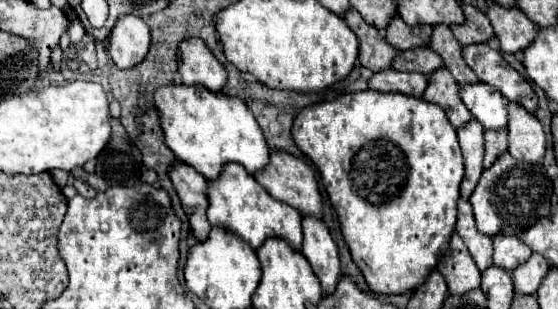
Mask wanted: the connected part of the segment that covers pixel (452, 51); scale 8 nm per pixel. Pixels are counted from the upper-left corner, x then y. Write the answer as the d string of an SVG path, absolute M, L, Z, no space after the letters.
M435 25L433 27L433 37L431 37L431 45L429 47L443 57L445 67L451 71L451 75L457 79L457 83L461 87L479 83L477 75L473 73L473 69L465 63L465 59L461 55L463 47L453 37L453 33L451 33L451 29L447 25Z

